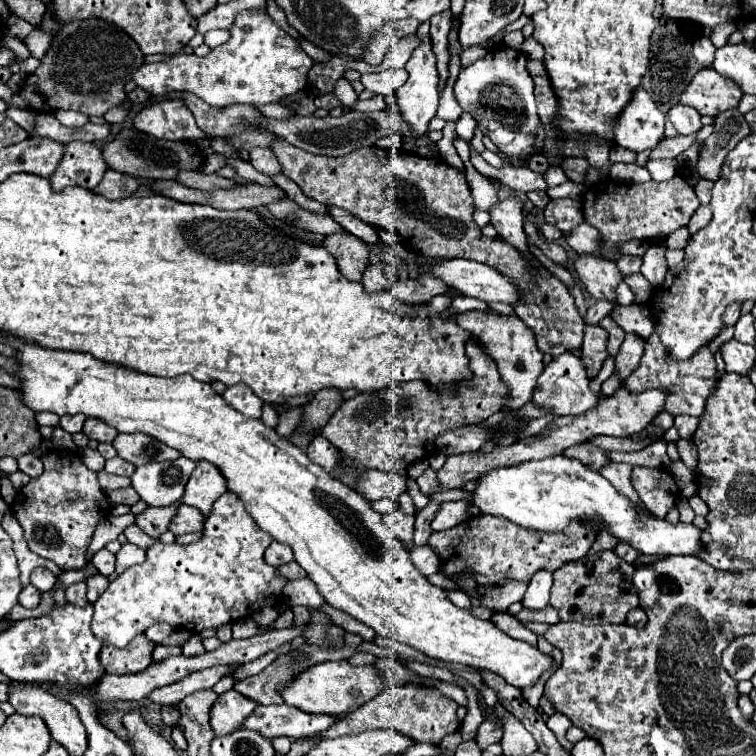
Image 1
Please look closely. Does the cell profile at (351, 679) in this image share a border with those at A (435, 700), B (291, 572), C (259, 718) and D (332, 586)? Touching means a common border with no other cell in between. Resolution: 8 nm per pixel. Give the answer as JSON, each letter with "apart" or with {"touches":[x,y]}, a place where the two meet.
{"A":{"touches":[365,703]},"B":"apart","C":{"touches":[311,712]},"D":"apart"}

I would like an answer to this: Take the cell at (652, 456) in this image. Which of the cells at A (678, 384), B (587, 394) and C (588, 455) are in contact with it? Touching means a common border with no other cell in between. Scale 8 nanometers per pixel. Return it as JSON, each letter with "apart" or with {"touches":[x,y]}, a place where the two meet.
{"A":"apart","B":"apart","C":{"touches":[607,456]}}

